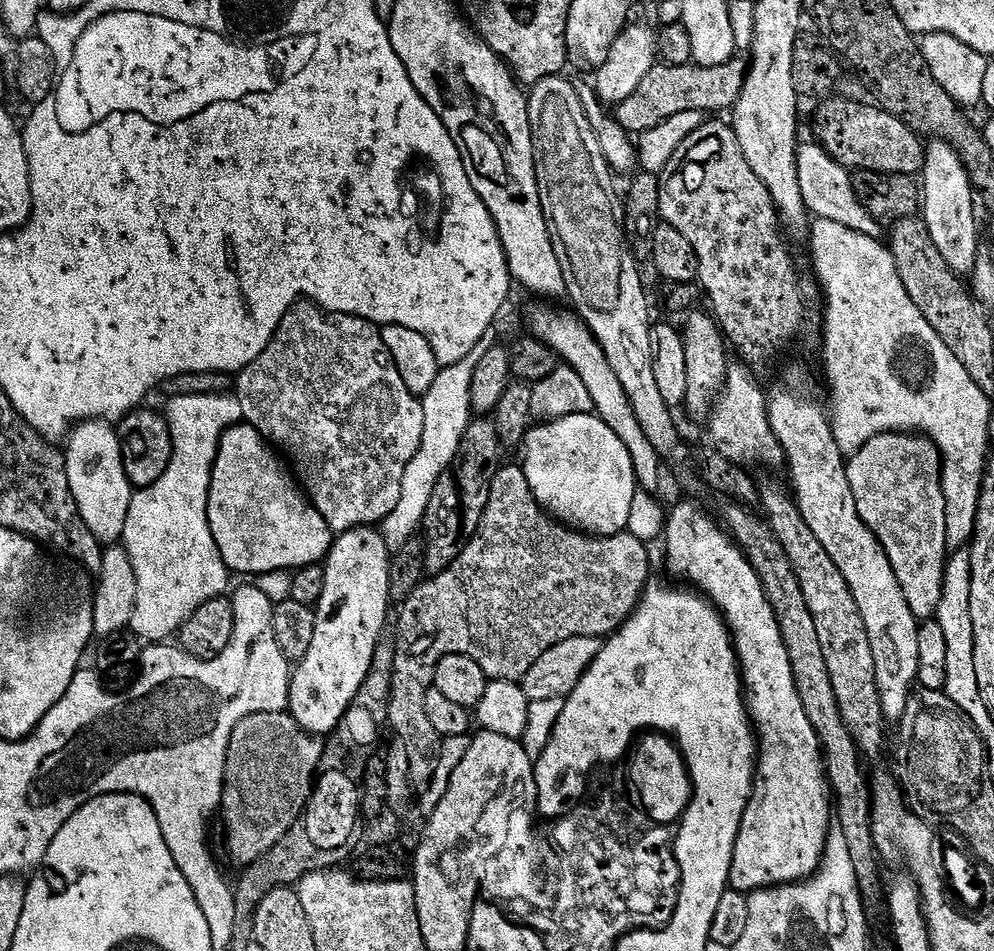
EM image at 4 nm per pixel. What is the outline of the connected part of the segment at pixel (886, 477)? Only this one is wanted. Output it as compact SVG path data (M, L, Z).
M887 432L881 436L870 438L870 442L866 442L866 446L862 446L862 450L851 453L846 467L850 478L850 490L854 490L854 506L858 506L858 514L862 518L862 522L866 522L868 529L878 538L882 550L886 550L886 558L890 558L890 566L894 566L894 574L898 578L898 586L902 586L902 594L906 594L906 602L910 602L910 610L921 621L933 619L938 610L938 604L942 602L944 571L948 565L948 557L950 555L946 540L946 498L942 490L944 473L942 471L942 457L939 450L936 449L936 443L921 434Z

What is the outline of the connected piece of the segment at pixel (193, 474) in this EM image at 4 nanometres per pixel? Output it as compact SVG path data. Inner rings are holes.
M190 394L189 396L174 396L167 401L168 412L166 419L170 438L172 439L172 457L158 482L150 486L133 491L130 510L126 514L126 526L122 547L130 558L130 566L134 566L134 578L138 578L138 604L134 606L134 618L130 625L131 631L140 634L144 628L144 607L148 600L148 587L168 588L176 584L180 592L185 592L188 597L181 602L181 621L190 619L194 610L211 600L221 599L228 588L230 573L222 554L218 550L218 542L214 542L214 534L210 530L208 521L208 491L210 490L210 478L214 470L214 462L218 454L220 439L226 429L243 421L242 406L235 394L221 394L218 396L203 396L202 394ZM177 520L182 527L188 528L191 524L200 524L200 556L156 556L163 546L164 540L156 533L156 524L168 528Z

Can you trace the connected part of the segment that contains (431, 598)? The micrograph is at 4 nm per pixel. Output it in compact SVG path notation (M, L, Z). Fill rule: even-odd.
M519 463L510 464L500 467L496 477L492 479L490 502L482 514L482 522L478 526L472 541L464 547L462 554L446 571L439 572L437 576L425 579L424 583L419 584L414 590L414 594L410 594L410 598L403 601L401 607L404 609L400 612L400 620L398 619L394 678L390 690L387 723L392 724L393 730L396 731L394 733L395 739L400 740L402 746L406 746L406 754L410 758L410 780L413 789L416 790L426 789L435 772L438 737L430 726L430 721L426 718L426 694L428 689L433 687L432 679L436 673L438 662L442 658L446 658L450 654L462 654L466 658L474 658L474 662L478 662L478 666L482 666L482 670L487 674L489 681L523 681L526 670L530 670L530 666L534 666L534 662L538 662L538 658L542 658L542 654L546 654L546 650L550 650L550 646L558 646L558 642L566 642L566 638L578 638L579 636L607 638L612 633L620 631L620 627L632 617L632 613L639 606L640 598L644 595L644 589L650 583L648 575L652 572L652 564L648 561L649 545L645 541L634 538L634 534L627 530L613 536L589 536L557 522L541 508L539 502L534 498L534 494L530 490L530 482L526 482L523 467Z

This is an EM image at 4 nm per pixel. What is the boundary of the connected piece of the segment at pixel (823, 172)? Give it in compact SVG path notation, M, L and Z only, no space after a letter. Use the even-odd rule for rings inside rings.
M801 143L796 150L796 165L798 166L798 186L802 186L802 198L809 213L817 220L838 222L838 226L846 226L850 230L858 230L858 234L879 237L882 229L881 221L875 220L858 202L858 194L854 194L852 172L843 168L822 148L819 143Z

